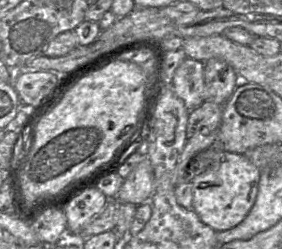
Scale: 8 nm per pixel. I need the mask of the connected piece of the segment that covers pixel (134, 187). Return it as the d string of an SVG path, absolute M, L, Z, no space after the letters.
M146 157L125 178L115 201L132 203L138 206L148 202L153 191L153 168L149 159Z

